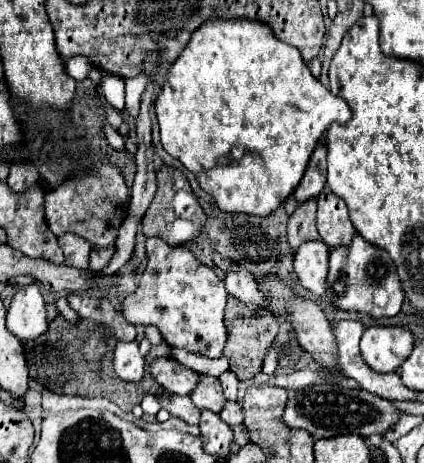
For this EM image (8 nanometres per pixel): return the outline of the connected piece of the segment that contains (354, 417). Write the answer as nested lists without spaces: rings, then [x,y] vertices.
[[[317,383],[301,391],[289,389],[287,395],[289,397],[283,413],[283,423],[291,429],[305,429],[313,439],[337,437],[345,433],[359,433],[361,437],[369,437],[373,433],[383,435],[401,417],[391,401],[379,399],[377,395],[371,395],[363,389],[345,389],[341,385]]]

